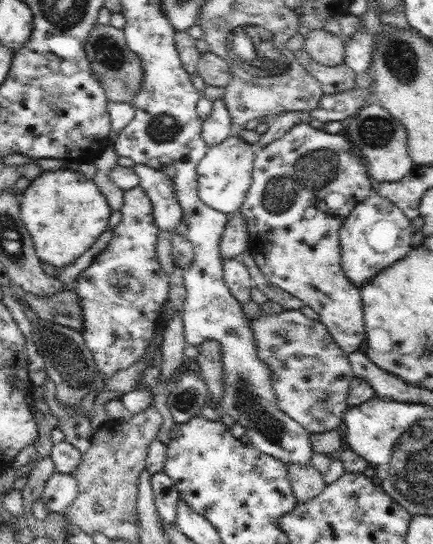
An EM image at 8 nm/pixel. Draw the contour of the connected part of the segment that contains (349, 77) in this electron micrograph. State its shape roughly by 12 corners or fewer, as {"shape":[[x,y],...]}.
{"shape":[[300,48],[296,60],[318,79],[324,94],[355,86],[355,72],[345,62],[326,66]]}

